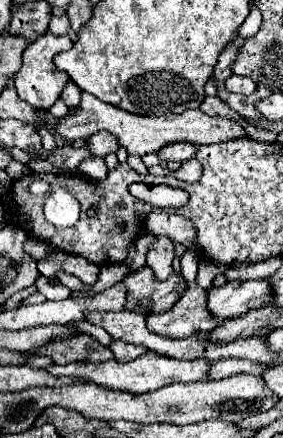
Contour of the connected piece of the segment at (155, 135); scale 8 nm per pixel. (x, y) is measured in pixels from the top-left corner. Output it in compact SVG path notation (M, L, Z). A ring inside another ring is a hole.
M82 92L82 104L76 110L68 112L64 118L60 118L54 126L54 132L60 138L70 140L70 142L78 138L88 138L90 134L96 134L102 130L114 134L120 146L124 146L130 154L138 154L138 156L158 152L160 148L174 142L190 142L196 146L204 146L204 144L218 144L218 142L246 136L246 132L240 128L238 122L220 118L220 116L212 118L212 116L202 114L200 110L186 110L182 114L168 114L168 116L138 116L138 114L118 110L116 106L110 106L86 92Z

